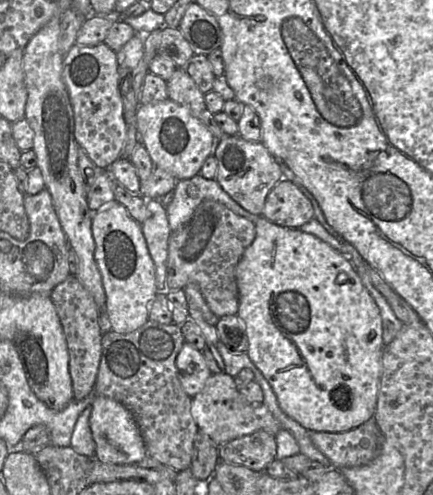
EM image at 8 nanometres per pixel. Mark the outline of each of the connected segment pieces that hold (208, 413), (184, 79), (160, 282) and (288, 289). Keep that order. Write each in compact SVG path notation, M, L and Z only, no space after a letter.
M226 372L211 374L202 391L192 397L191 413L199 431L206 434L216 446L259 430L276 436L282 429L268 407L264 403L259 406L249 403L241 395L234 377Z
M178 67L173 73L172 77L167 81L167 93L169 99L185 107L190 111L193 116L197 117L208 128L208 130L217 140L221 140L225 136L231 136L225 134L223 130L219 127L214 119L214 114L212 114L206 106L204 94L197 87L196 83L187 73L185 68Z
M160 199L146 200L149 216L141 223L149 254L155 265L158 291L166 291L167 259L171 229L166 207Z
M264 217L259 218L255 225L255 239L246 248L237 266L239 290L239 310L237 315L245 325L249 341L247 351L249 358L272 387L282 411L306 430L315 432L346 432L359 427L366 421L374 418L376 412L382 373L382 355L385 347L382 339L382 318L378 306L362 284L351 260L325 241L299 228L277 225Z

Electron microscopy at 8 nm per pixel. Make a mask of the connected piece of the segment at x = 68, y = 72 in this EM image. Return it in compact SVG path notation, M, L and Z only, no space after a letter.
M75 43L64 56L62 75L74 113L75 140L97 167L109 169L114 161L121 158L126 140L117 53L105 43L96 46Z

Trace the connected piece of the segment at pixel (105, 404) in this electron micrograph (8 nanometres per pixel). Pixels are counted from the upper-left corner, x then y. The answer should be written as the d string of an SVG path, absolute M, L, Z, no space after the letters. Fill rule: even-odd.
M96 395L92 402L89 425L95 442L94 456L101 462L131 464L143 460L148 455L132 413L121 403L105 396Z

